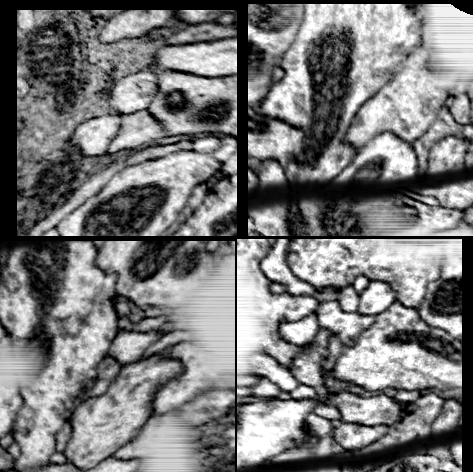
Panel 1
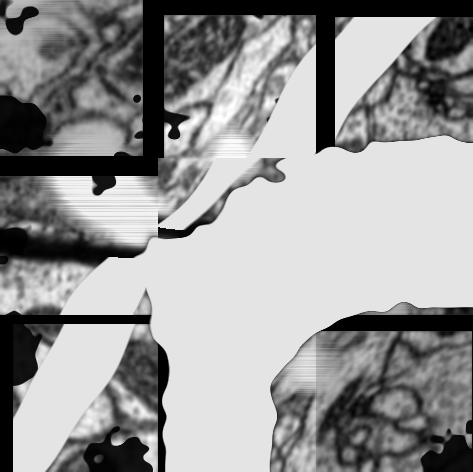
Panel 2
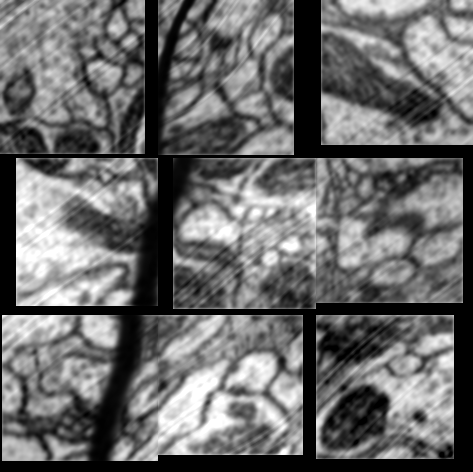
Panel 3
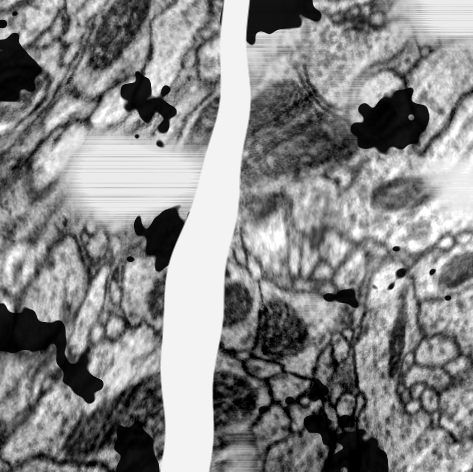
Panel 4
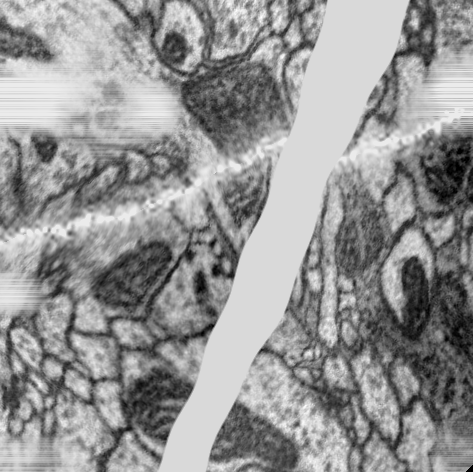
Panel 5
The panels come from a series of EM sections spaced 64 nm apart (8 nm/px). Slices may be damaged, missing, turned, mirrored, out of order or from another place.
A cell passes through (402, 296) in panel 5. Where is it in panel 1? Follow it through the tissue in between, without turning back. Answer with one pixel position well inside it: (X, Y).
(94, 138)

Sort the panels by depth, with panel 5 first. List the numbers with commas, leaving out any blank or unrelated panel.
5, 2, 4, 3, 1

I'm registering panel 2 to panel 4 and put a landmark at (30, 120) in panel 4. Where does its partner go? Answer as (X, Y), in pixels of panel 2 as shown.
(73, 83)

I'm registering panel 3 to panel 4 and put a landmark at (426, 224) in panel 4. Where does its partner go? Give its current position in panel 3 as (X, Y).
(122, 203)

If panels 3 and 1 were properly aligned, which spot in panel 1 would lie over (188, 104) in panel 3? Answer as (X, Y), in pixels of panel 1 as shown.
(354, 441)

